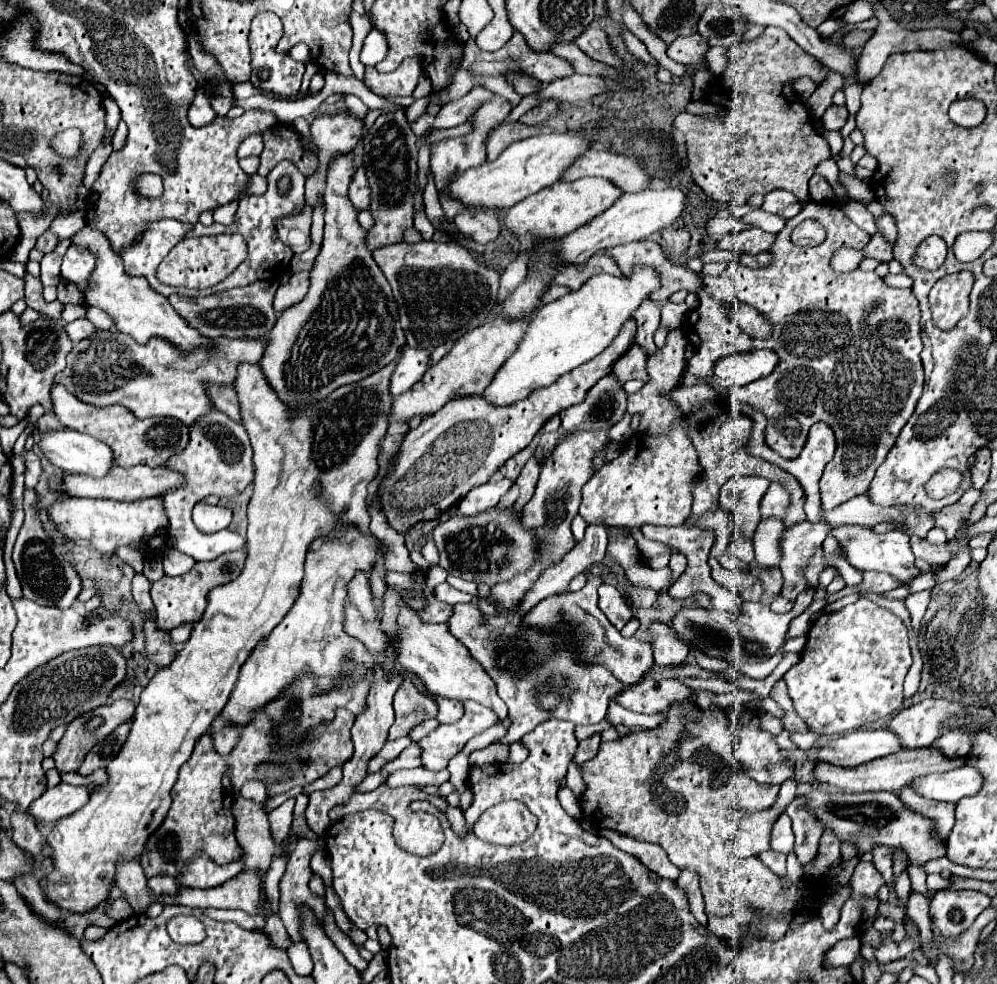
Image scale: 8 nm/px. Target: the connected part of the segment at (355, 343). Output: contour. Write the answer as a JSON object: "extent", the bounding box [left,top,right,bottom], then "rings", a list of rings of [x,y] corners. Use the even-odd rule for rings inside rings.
{"extent":[259,153,405,411],"rings":[[[353,153],[341,155],[329,167],[325,189],[325,233],[319,255],[309,273],[309,291],[299,303],[281,313],[281,317],[269,331],[269,349],[265,349],[265,357],[259,363],[271,389],[293,411],[295,407],[307,409],[311,407],[311,403],[315,405],[341,385],[365,379],[367,375],[385,367],[389,361],[397,359],[405,345],[405,335],[399,325],[399,311],[391,287],[373,261],[371,251],[363,245],[365,229],[357,223],[357,209],[347,197],[353,173]]]}

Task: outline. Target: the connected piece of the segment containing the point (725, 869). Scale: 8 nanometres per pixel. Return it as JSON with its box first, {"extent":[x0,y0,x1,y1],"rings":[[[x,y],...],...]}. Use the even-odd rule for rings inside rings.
{"extent":[581,699,811,915],"rings":[[[693,699],[687,703],[691,703],[689,709],[685,709],[685,703],[673,703],[667,711],[667,719],[655,729],[633,731],[615,741],[603,741],[599,755],[593,761],[583,763],[587,791],[585,797],[581,797],[581,807],[585,817],[593,823],[599,821],[601,827],[617,829],[641,841],[659,843],[667,851],[671,863],[675,863],[679,869],[689,867],[697,871],[701,877],[707,915],[729,915],[743,903],[749,903],[755,909],[773,915],[795,911],[797,905],[801,907],[803,897],[811,895],[809,889],[803,887],[803,883],[797,883],[789,887],[787,893],[783,893],[781,879],[765,869],[761,861],[739,859],[733,853],[735,821],[739,819],[739,815],[733,815],[731,807],[737,805],[741,811],[771,809],[777,801],[779,787],[759,785],[747,775],[743,765],[733,755],[733,727],[721,711],[703,711],[695,705]]]}

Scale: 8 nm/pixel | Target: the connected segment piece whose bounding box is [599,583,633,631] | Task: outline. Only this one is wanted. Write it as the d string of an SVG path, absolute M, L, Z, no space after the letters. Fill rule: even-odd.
M603 583L599 587L599 607L607 615L607 619L615 625L615 629L619 629L619 631L633 617L625 599L621 597L621 593L611 583Z

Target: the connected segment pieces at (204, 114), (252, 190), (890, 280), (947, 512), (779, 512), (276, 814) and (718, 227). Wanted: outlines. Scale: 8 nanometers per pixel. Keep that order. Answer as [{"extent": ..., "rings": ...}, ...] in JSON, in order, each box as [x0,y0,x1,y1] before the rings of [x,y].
[{"extent":[189,89,217,127],"rings":[[[197,89],[193,105],[189,107],[189,121],[195,127],[205,127],[205,125],[213,123],[215,119],[217,119],[217,113],[211,109],[211,105],[207,101],[207,95],[201,89]]]},{"extent":[247,175,267,195],"rings":[[[251,175],[251,181],[249,181],[249,187],[247,187],[247,195],[263,195],[267,189],[267,179],[261,177],[261,175]]]},{"extent":[883,273,913,287],"rings":[[[899,273],[899,275],[885,275],[883,277],[883,281],[889,285],[889,287],[911,287],[913,283],[913,279],[911,277],[907,277],[907,275],[903,275],[903,273]]]},{"extent":[931,488,980,540],"rings":[[[971,488],[963,494],[957,503],[943,507],[941,511],[931,513],[935,527],[941,527],[945,531],[947,540],[954,539],[957,530],[969,519],[972,508],[979,496],[980,491]]]},{"extent":[759,483,789,519],"rings":[[[771,483],[761,499],[761,513],[759,513],[761,519],[769,517],[783,519],[787,509],[789,509],[789,491],[779,483]]]},{"extent":[269,799,295,843],"rings":[[[287,799],[283,805],[279,805],[277,809],[273,809],[269,813],[269,823],[271,823],[271,833],[275,843],[283,841],[289,835],[291,823],[293,823],[293,807],[295,807],[295,799]]]},{"extent":[707,217,751,235],"rings":[[[713,217],[709,223],[707,223],[707,231],[711,235],[727,235],[731,231],[745,231],[745,229],[751,229],[751,225],[739,221],[737,217]]]}]

